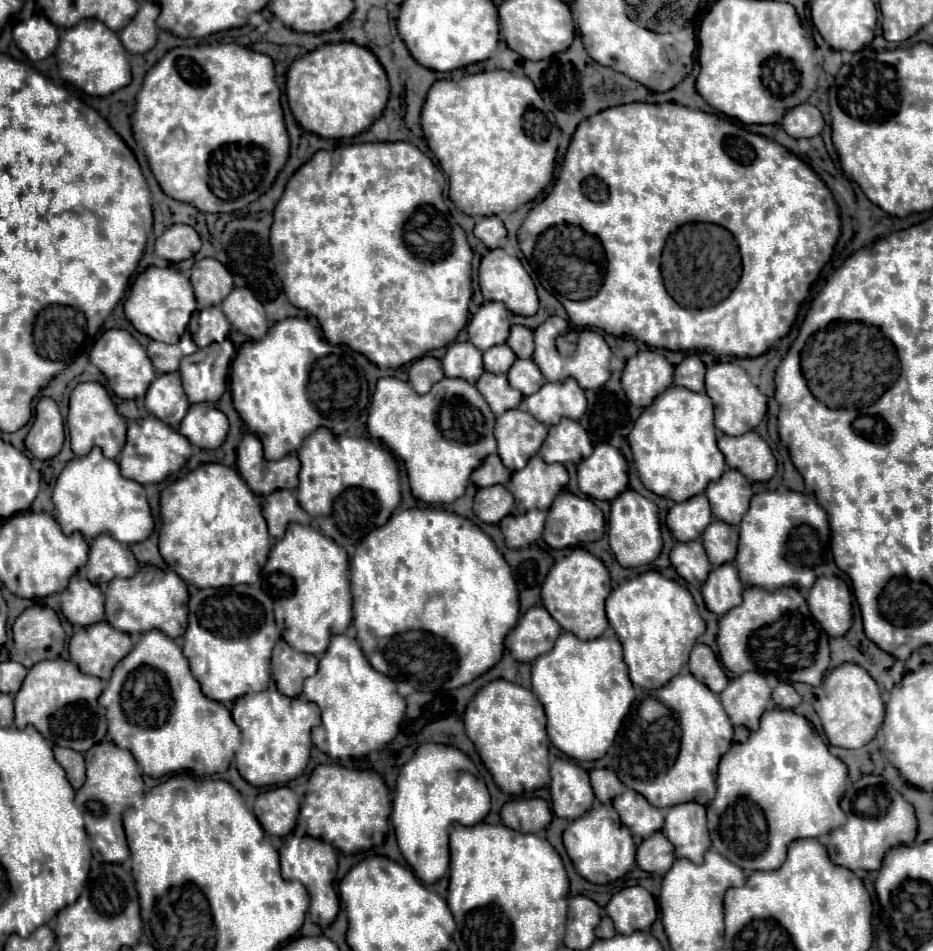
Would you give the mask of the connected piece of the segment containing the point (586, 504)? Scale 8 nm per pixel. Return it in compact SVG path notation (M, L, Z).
M561 491L549 509L543 539L553 549L573 547L601 539L605 533L605 517L591 499L581 499L569 491Z

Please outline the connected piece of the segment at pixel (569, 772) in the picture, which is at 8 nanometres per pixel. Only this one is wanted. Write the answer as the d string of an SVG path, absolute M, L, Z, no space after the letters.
M569 759L551 763L551 799L553 811L563 819L577 819L593 805L595 793L591 791L589 773Z

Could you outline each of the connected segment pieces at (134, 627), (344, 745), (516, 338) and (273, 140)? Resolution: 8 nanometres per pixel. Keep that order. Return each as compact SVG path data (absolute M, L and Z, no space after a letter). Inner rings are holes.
M149 565L131 579L113 579L109 583L105 591L105 617L109 625L129 635L159 629L171 639L177 639L183 637L187 629L187 599L187 585L175 571L163 571Z
M333 635L331 645L319 661L319 671L305 679L305 699L313 701L321 709L321 727L311 733L313 745L333 759L359 759L369 751L389 745L405 715L405 699L397 693L397 685L391 677L379 675L355 639L347 635Z
M513 325L507 345L519 359L531 359L533 355L533 331L523 325Z
M235 43L167 51L145 75L131 129L165 195L209 213L239 211L259 199L289 157L273 61Z

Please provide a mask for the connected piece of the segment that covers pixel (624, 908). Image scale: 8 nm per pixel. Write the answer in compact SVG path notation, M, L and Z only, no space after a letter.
M627 887L613 895L605 907L607 915L613 919L617 933L631 935L633 921L635 931L647 931L657 919L657 903L653 895L643 887Z

